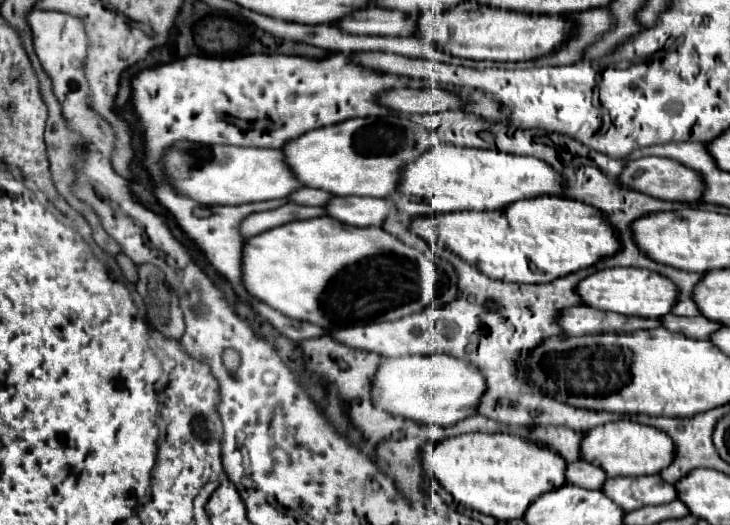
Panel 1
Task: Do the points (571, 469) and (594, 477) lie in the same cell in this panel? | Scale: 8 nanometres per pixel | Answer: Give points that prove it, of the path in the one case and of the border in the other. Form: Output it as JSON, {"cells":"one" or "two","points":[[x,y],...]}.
{"cells":"one","points":[[583,479]]}

